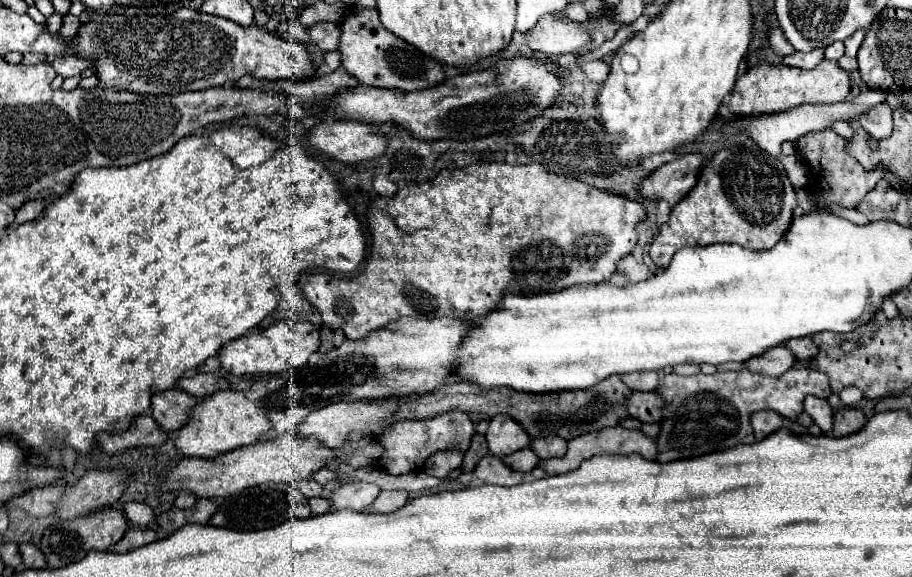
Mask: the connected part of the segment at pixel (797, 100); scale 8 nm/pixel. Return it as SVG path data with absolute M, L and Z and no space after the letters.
M821 61L815 69L809 71L787 65L757 65L749 69L741 79L737 79L729 111L733 115L741 113L747 117L755 117L779 113L781 109L793 109L795 105L805 103L839 103L847 97L851 97L849 73L841 69L835 61Z

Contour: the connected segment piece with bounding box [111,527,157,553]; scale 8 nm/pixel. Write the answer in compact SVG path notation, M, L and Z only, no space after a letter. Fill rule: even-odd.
M135 527L135 529L129 529L123 535L123 539L115 547L111 547L111 551L113 553L127 553L131 549L137 549L137 547L143 547L147 543L153 543L155 539L157 539L157 535L155 535L153 529L139 529L139 527Z

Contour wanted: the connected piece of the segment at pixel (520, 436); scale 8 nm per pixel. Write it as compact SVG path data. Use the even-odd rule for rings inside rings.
M503 415L491 419L485 437L489 451L497 457L505 457L519 449L525 449L531 441L531 437L527 437L527 431L517 421L511 421L511 417Z

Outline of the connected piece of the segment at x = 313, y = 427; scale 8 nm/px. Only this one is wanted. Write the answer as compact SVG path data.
M383 399L383 401L353 401L353 403L331 403L325 405L317 411L311 411L303 423L299 423L297 427L293 427L297 431L297 435L303 437L319 437L321 445L327 445L331 449L343 447L345 439L351 431L361 431L365 435L379 435L383 433L383 423L387 423L387 419L391 417L391 413L397 409L397 399Z

